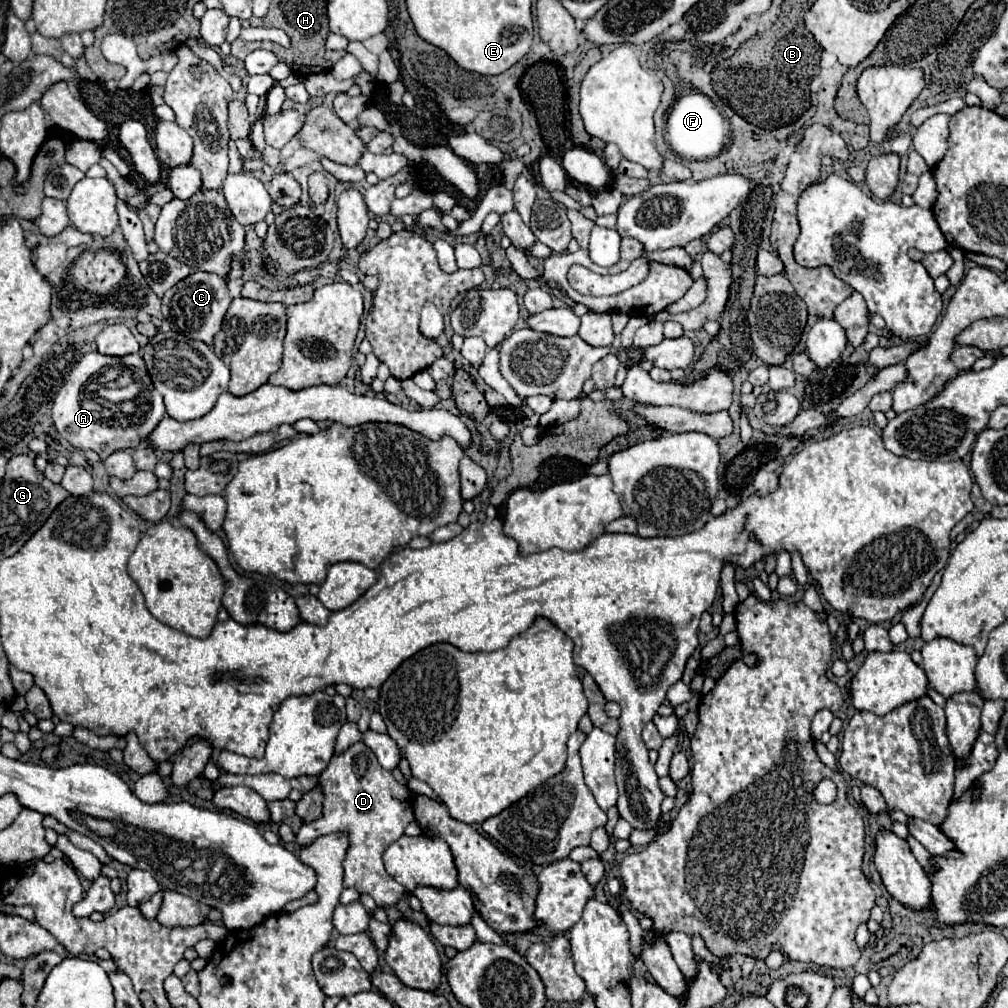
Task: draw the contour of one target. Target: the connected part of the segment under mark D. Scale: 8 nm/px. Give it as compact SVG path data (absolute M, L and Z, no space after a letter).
M360 741L348 747L344 753L334 753L326 771L318 777L324 793L324 809L318 819L304 823L296 833L298 845L306 845L320 835L334 831L346 831L350 847L344 859L344 887L356 887L360 893L368 893L378 907L396 905L406 889L394 881L382 863L382 853L390 843L404 835L408 823L414 821L410 807L410 789L398 783L390 771L378 765L374 753Z

